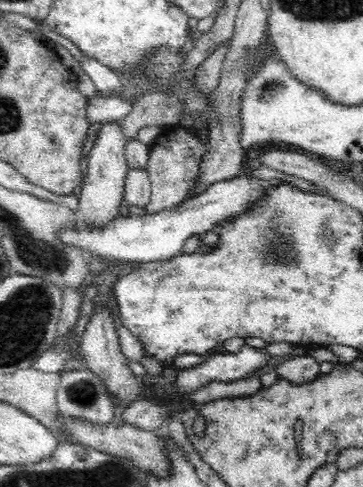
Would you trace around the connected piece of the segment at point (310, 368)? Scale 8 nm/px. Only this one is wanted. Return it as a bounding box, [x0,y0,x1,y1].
[275,352,321,385]

